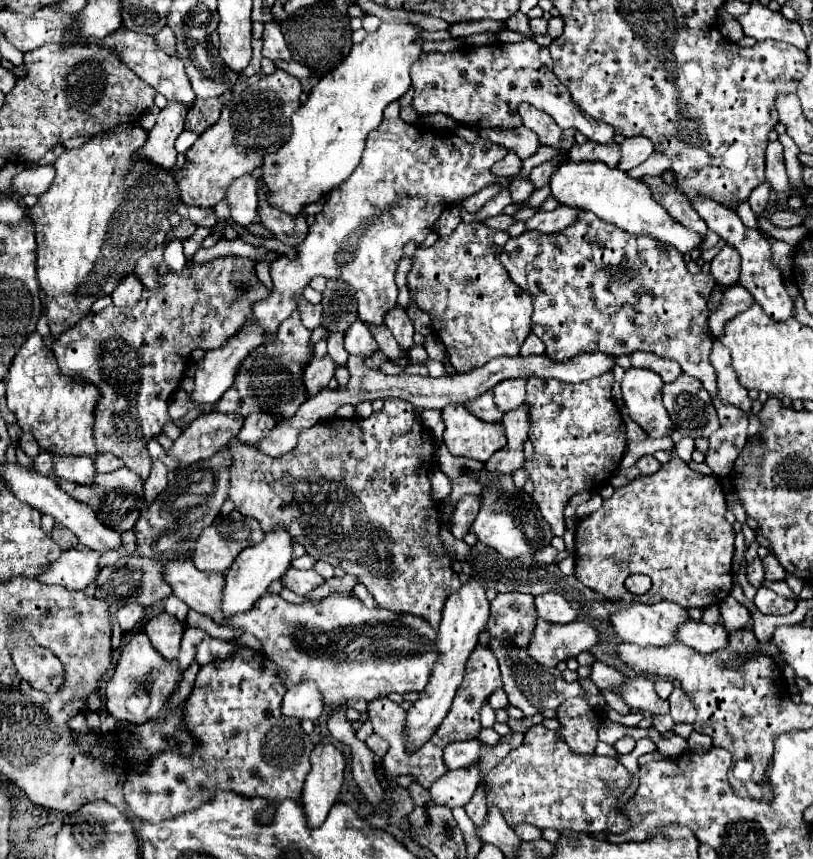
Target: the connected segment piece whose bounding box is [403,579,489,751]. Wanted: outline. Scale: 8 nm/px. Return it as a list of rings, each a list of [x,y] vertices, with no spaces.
[[[471,579],[459,591],[447,597],[435,641],[435,649],[439,651],[439,663],[435,663],[435,671],[431,671],[431,679],[427,687],[423,689],[423,693],[419,693],[419,699],[407,711],[405,729],[403,729],[407,751],[417,751],[419,747],[423,747],[423,743],[431,739],[431,735],[437,731],[439,723],[447,715],[451,701],[459,689],[459,683],[463,681],[465,661],[471,655],[473,647],[477,645],[479,633],[487,625],[487,619],[489,619],[489,601],[485,597],[485,589],[475,579]]]

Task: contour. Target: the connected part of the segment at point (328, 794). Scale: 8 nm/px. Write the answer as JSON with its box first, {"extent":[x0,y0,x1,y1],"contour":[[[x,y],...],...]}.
{"extent":[303,745,345,827],"contour":[[[315,745],[311,753],[311,771],[303,787],[303,813],[309,827],[319,827],[329,809],[339,801],[343,785],[345,755],[333,745]]]}

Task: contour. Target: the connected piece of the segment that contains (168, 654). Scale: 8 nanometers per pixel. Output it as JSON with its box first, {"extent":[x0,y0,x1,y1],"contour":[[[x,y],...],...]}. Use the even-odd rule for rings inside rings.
{"extent":[141,613,183,659],"contour":[[[161,613],[147,621],[141,629],[153,643],[153,647],[165,657],[165,659],[177,659],[179,643],[183,637],[183,625],[169,613]]]}

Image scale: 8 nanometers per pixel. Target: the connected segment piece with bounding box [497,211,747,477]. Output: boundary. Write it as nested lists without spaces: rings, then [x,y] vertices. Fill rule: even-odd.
[[[583,211],[581,213],[581,219],[567,227],[567,231],[561,231],[561,233],[555,233],[555,235],[539,235],[539,231],[525,231],[523,235],[515,237],[515,239],[509,239],[503,247],[501,253],[497,253],[499,257],[499,263],[507,269],[511,281],[515,281],[523,291],[527,291],[529,287],[529,295],[533,299],[533,317],[531,317],[531,331],[545,343],[545,353],[555,359],[555,361],[567,361],[579,353],[591,353],[591,351],[603,351],[607,355],[631,355],[635,351],[651,351],[659,357],[669,357],[673,361],[677,361],[681,365],[681,369],[699,379],[701,385],[709,391],[709,395],[713,397],[713,405],[717,409],[717,415],[719,415],[719,421],[721,421],[721,429],[717,429],[711,437],[709,437],[709,451],[705,455],[705,463],[713,469],[713,473],[717,477],[725,477],[731,473],[731,463],[735,463],[735,459],[739,457],[739,451],[743,449],[743,443],[747,439],[747,413],[743,413],[743,409],[739,407],[733,407],[731,403],[723,403],[719,397],[717,397],[717,383],[715,383],[715,369],[713,365],[709,363],[709,353],[711,353],[711,335],[709,335],[709,329],[707,329],[707,301],[709,301],[709,295],[717,289],[717,283],[713,279],[713,275],[709,273],[697,273],[697,275],[691,275],[685,267],[685,261],[683,261],[683,255],[677,249],[669,244],[663,244],[657,239],[651,239],[651,237],[637,237],[637,235],[631,235],[619,227],[611,227],[611,223],[603,223],[601,219],[597,219],[597,215],[591,215],[589,211]]]

